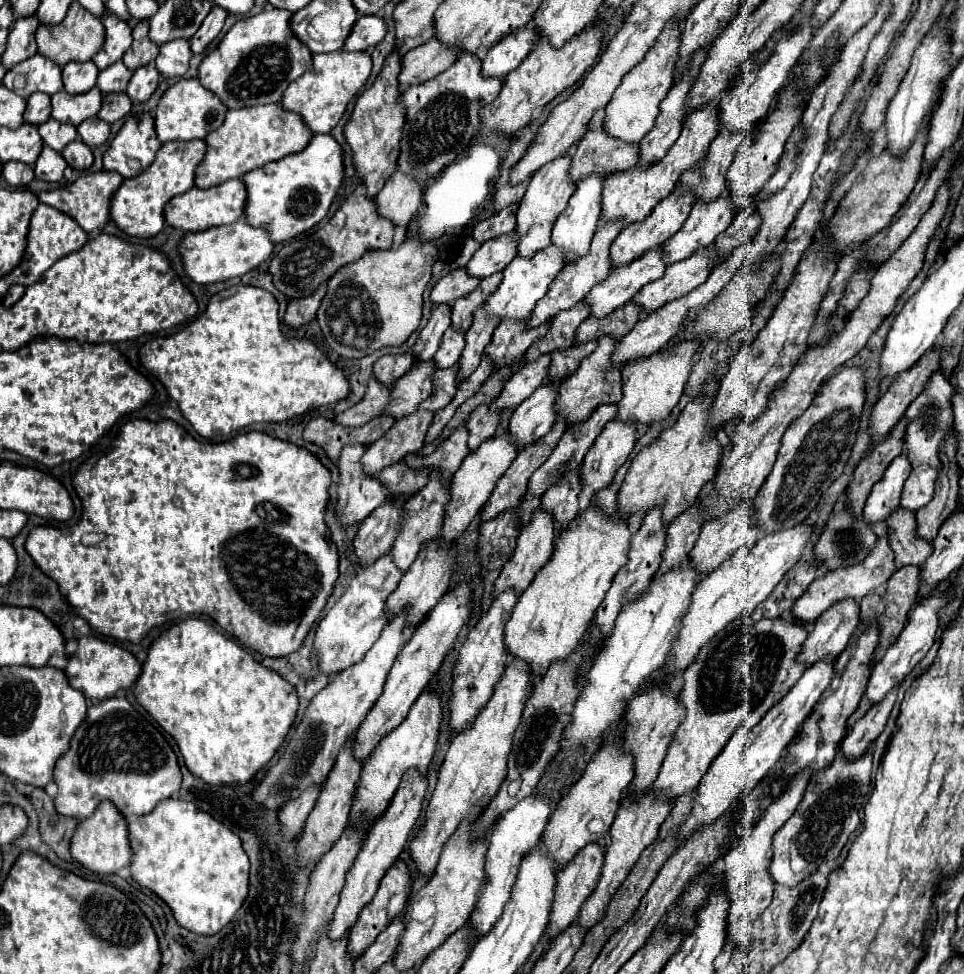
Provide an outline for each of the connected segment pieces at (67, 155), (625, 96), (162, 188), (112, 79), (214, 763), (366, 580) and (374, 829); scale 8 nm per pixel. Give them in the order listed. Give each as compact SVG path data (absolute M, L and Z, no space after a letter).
M81 140L71 142L71 144L61 152L61 156L63 156L63 158L67 160L67 164L69 164L71 168L75 168L75 170L87 170L87 168L91 168L91 164L93 164L93 152L91 152L91 148L87 148L87 144L81 142Z
M673 18L665 30L661 32L657 44L645 54L645 60L637 64L621 82L621 86L613 92L611 102L605 108L605 128L611 136L621 138L625 142L639 142L655 124L659 116L659 104L671 90L675 62L679 60L679 36L683 34L683 18Z
M189 140L189 142L167 142L157 152L155 162L135 178L129 178L121 184L115 192L111 202L111 220L129 236L137 238L151 238L159 234L165 226L165 206L167 202L187 192L195 186L195 166L203 162L203 154L207 152L207 142L203 140Z
M115 62L113 66L109 66L107 70L99 72L97 78L97 86L101 90L101 94L111 94L111 92L125 92L129 80L131 80L131 70L127 70L127 66L123 62Z
M183 620L163 632L149 648L143 672L135 682L137 702L175 738L189 772L207 784L247 784L285 742L299 708L295 686L257 662L243 646L219 634L203 620Z
M389 552L377 558L373 564L359 568L347 592L327 612L327 616L321 620L319 630L315 634L315 650L311 658L317 660L321 672L333 674L337 670L343 670L359 662L365 656L365 652L377 642L381 630L389 624L387 598L399 584L399 578L403 578L403 572L393 564Z
M411 768L403 774L403 780L391 800L391 804L387 806L387 810L375 820L375 824L371 826L367 838L365 838L365 844L353 864L353 868L349 870L347 874L347 882L343 886L343 892L341 892L341 900L339 900L339 906L335 908L335 914L333 914L333 922L331 922L331 932L329 936L335 940L339 938L349 926L355 924L359 912L363 910L365 904L371 902L371 898L375 896L377 892L377 886L383 878L383 874L387 872L387 866L391 866L399 854L403 852L405 844L407 844L407 838L423 810L423 800L425 800L425 792L427 792L427 774L425 772L419 772L417 768Z

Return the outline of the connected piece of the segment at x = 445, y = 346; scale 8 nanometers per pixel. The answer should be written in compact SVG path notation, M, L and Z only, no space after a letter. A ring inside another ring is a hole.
M451 326L445 334L443 334L443 342L437 350L437 354L433 356L435 366L437 368L449 368L459 360L459 354L463 352L463 330L455 330L455 326Z

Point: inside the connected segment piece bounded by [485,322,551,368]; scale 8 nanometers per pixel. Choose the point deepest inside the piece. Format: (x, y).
(511, 339)

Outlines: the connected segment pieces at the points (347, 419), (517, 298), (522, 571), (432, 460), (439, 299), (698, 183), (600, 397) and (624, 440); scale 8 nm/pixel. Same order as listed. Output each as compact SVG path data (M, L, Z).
M371 376L363 400L357 402L353 408L337 414L335 420L343 426L355 426L355 428L365 424L369 418L379 416L383 412L383 408L391 402L391 390L393 390L393 386L387 386L387 384L379 382L375 376Z
M547 246L547 250L539 250L539 254L535 254L535 258L515 258L505 270L503 270L503 282L501 286L495 290L495 294L491 294L491 298L487 298L485 306L487 312L491 316L499 316L501 320L505 318L527 318L531 314L531 310L535 308L535 304L547 294L549 284L555 280L555 276L561 272L565 264L563 258L563 250L559 250L557 246Z
M543 508L535 510L531 526L523 526L517 538L515 554L503 566L495 582L495 594L507 588L515 588L517 594L527 590L539 568L551 558L553 540L555 540L555 530L551 530L551 518L543 514Z
M463 420L449 438L441 440L435 448L433 454L429 456L421 456L417 452L407 454L405 462L419 470L423 466L431 466L433 470L439 468L443 472L443 478L451 478L455 474L455 470L461 466L463 458L469 454L469 446L467 446L467 420Z
M457 268L453 272L449 272L447 276L443 276L435 288L431 290L431 302L433 304L451 304L455 302L459 296L469 294L471 290L475 290L479 286L479 278L471 278L465 268Z
M731 130L719 132L719 136L711 142L707 150L707 156L699 160L693 170L681 176L681 186L687 186L687 190L695 190L697 198L705 202L721 196L727 186L727 170L735 160L735 150L747 138L753 138L753 134Z
M603 336L599 338L599 346L595 348L595 352L591 356L587 356L581 366L577 368L575 374L571 374L561 390L559 390L559 404L557 404L557 416L565 416L567 424L573 424L573 422L581 422L585 420L593 408L597 408L599 404L607 404L607 402L619 402L619 398L623 396L621 392L621 370L625 368L623 364L611 364L611 354L615 352L617 344L621 342L621 338L617 336Z
M613 418L603 434L595 440L595 446L587 452L581 466L581 480L589 484L595 492L609 486L615 472L627 462L633 446L637 442L637 430L631 430L627 422L619 422Z

